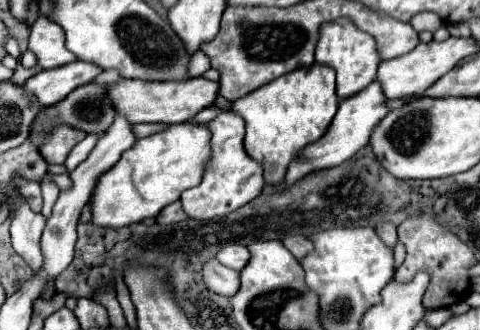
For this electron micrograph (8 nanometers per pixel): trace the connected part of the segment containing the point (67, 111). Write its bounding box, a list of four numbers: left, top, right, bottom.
[30,84,116,146]

